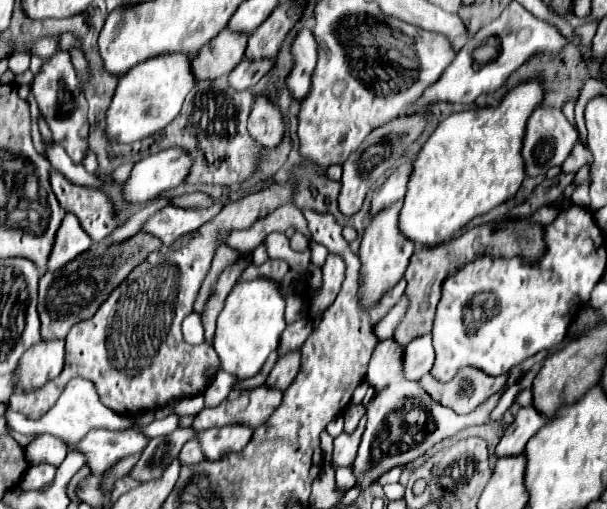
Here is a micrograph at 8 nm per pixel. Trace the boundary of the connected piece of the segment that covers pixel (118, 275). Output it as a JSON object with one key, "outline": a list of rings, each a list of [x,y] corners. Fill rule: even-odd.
{"outline":[[[137,232],[121,244],[111,244],[105,238],[101,242],[93,242],[93,246],[85,254],[79,254],[63,268],[55,272],[45,272],[39,280],[41,336],[65,338],[75,322],[91,318],[109,298],[109,294],[119,286],[119,282],[123,282],[133,272],[133,268],[139,266],[151,252],[159,250],[161,244],[163,242],[159,238],[147,232]]]}

